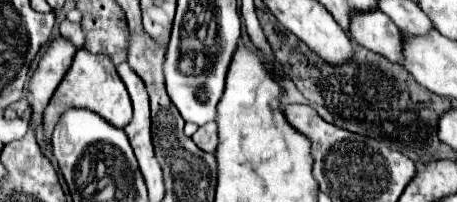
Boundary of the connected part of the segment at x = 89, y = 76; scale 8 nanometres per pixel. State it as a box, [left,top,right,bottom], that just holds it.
[43,50,131,144]

